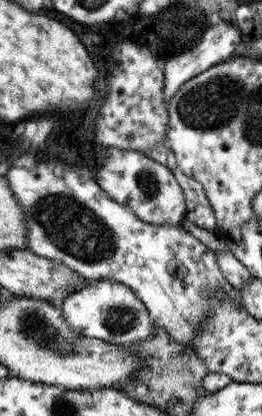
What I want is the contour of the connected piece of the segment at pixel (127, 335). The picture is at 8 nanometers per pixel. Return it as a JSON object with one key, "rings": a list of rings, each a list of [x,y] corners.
{"rings":[[[97,280],[97,284],[88,284],[87,288],[81,287],[77,292],[73,292],[59,303],[65,324],[75,330],[81,336],[89,336],[89,338],[98,338],[111,344],[126,345],[133,344],[137,341],[143,341],[155,332],[149,311],[146,306],[137,298],[135,292],[131,288],[127,288],[121,282],[115,280]]]}

